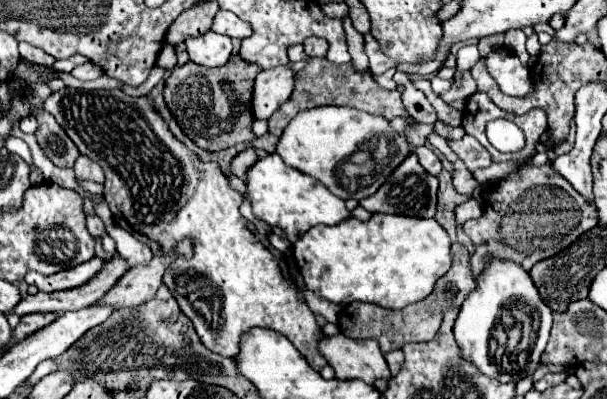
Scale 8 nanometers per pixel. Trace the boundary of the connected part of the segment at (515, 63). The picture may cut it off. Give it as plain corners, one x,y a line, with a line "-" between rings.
507,48
495,50
487,60
485,60
489,74
497,80
499,88
507,96
523,96
527,90
531,90
531,76
529,70
521,64
521,60
509,52

